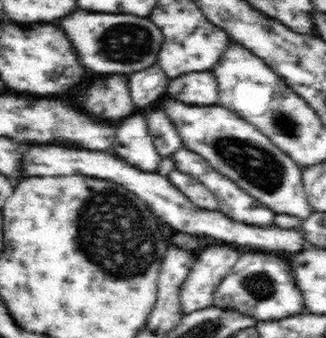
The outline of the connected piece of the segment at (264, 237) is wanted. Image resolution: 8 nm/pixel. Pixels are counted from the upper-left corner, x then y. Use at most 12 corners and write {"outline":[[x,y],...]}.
{"outline":[[33,146],[25,176],[83,174],[137,195],[167,228],[293,256],[295,230],[195,206],[168,177],[103,151]]}

